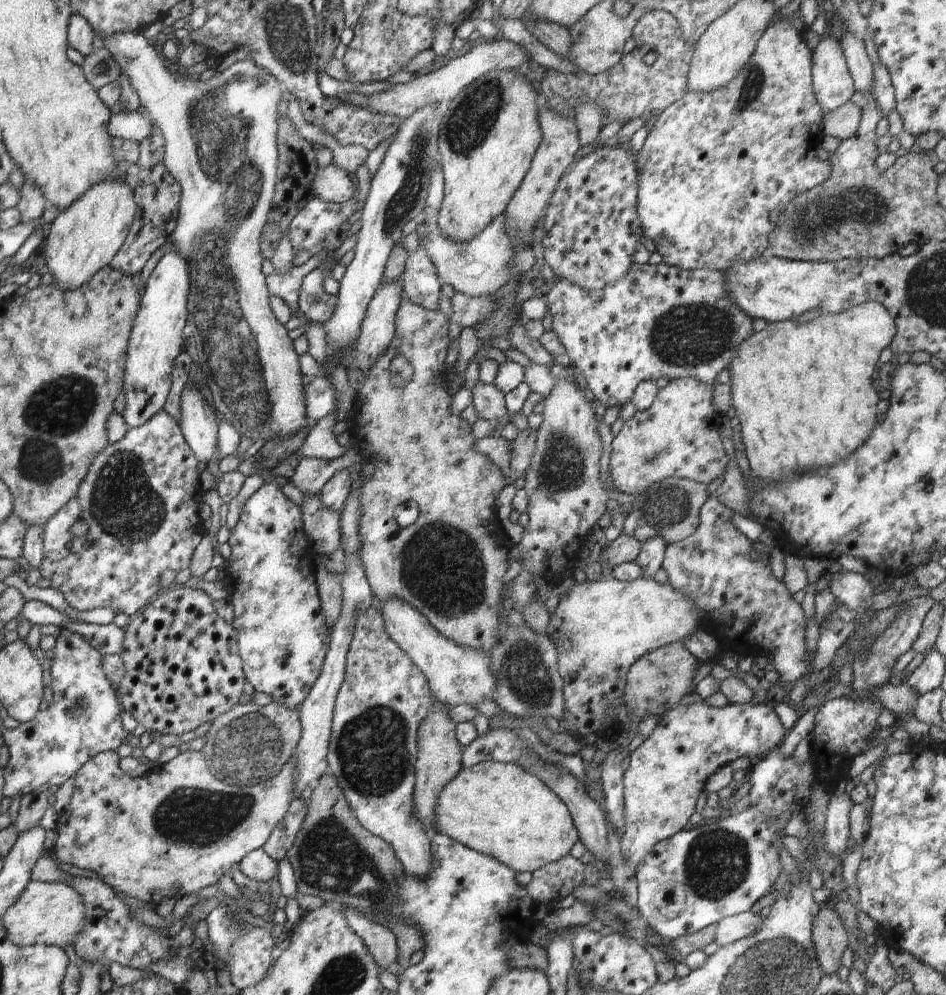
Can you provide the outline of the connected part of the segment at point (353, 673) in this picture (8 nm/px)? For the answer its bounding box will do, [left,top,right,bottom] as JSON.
[327,607,434,879]

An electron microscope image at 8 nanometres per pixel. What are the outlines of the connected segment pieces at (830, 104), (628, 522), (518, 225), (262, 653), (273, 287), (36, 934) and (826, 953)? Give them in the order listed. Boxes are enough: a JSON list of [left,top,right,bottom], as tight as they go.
[[812,31,855,113],[622,477,710,544],[507,93,581,246],[224,482,332,709],[265,256,322,317],[1,880,85,948],[812,904,848,975]]

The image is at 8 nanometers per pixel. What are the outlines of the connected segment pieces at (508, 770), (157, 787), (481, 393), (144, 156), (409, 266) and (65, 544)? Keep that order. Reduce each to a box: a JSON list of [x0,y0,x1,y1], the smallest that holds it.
[[433,761,579,873],[52,748,297,907],[471,380,510,421],[110,123,181,277],[401,246,442,310],[38,410,207,618]]

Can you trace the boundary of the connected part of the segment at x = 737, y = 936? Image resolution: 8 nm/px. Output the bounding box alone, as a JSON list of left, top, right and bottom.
[714,911,764,946]

